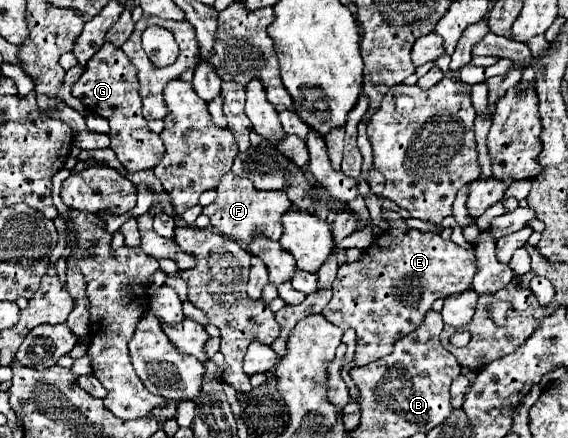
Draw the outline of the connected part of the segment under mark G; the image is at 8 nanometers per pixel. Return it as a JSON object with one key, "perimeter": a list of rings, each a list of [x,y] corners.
{"perimeter":[[[104,44],[86,64],[84,74],[72,86],[72,96],[78,98],[92,114],[102,116],[110,124],[110,148],[128,172],[154,168],[164,156],[164,144],[158,134],[150,132],[147,120],[142,116],[142,100],[138,94],[138,70],[124,56],[124,52],[112,44]]]}

